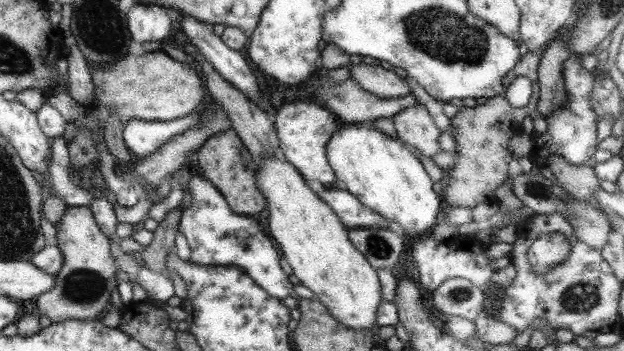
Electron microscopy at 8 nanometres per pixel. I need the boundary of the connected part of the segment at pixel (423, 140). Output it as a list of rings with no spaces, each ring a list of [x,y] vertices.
[[[422,104],[400,109],[391,120],[394,122],[398,139],[412,149],[414,147],[420,155],[431,159],[436,153],[441,152],[438,148],[441,131],[434,126]]]

